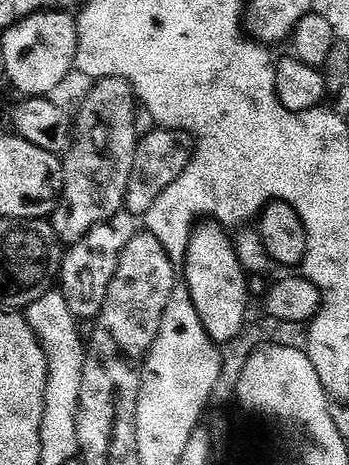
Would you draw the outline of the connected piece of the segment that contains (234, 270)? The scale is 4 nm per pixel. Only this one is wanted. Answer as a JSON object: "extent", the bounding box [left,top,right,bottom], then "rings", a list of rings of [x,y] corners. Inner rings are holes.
{"extent":[184,221,251,345],"rings":[[[202,221],[195,226],[190,244],[184,249],[186,276],[184,282],[190,287],[190,296],[200,313],[200,323],[210,334],[213,343],[224,345],[238,331],[242,313],[251,306],[250,291],[246,288],[247,268],[238,255],[231,232],[217,221]]]}

